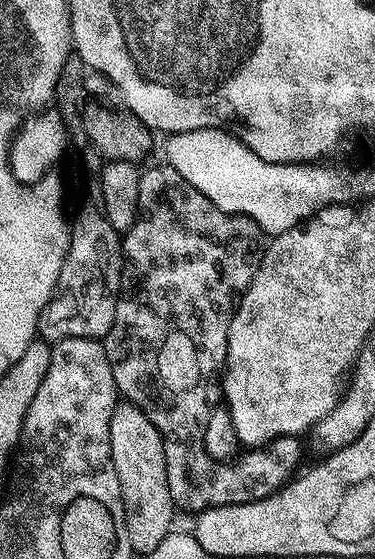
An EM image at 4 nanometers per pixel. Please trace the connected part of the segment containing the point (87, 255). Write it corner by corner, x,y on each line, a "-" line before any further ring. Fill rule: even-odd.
83,203
81,208
72,216
70,245
66,251
64,266
60,270
58,287
38,319
38,336
47,342
57,342
64,338
97,340
106,337
114,321
120,289
124,284
124,261
119,232
110,225
106,213
101,208
90,206
88,203

